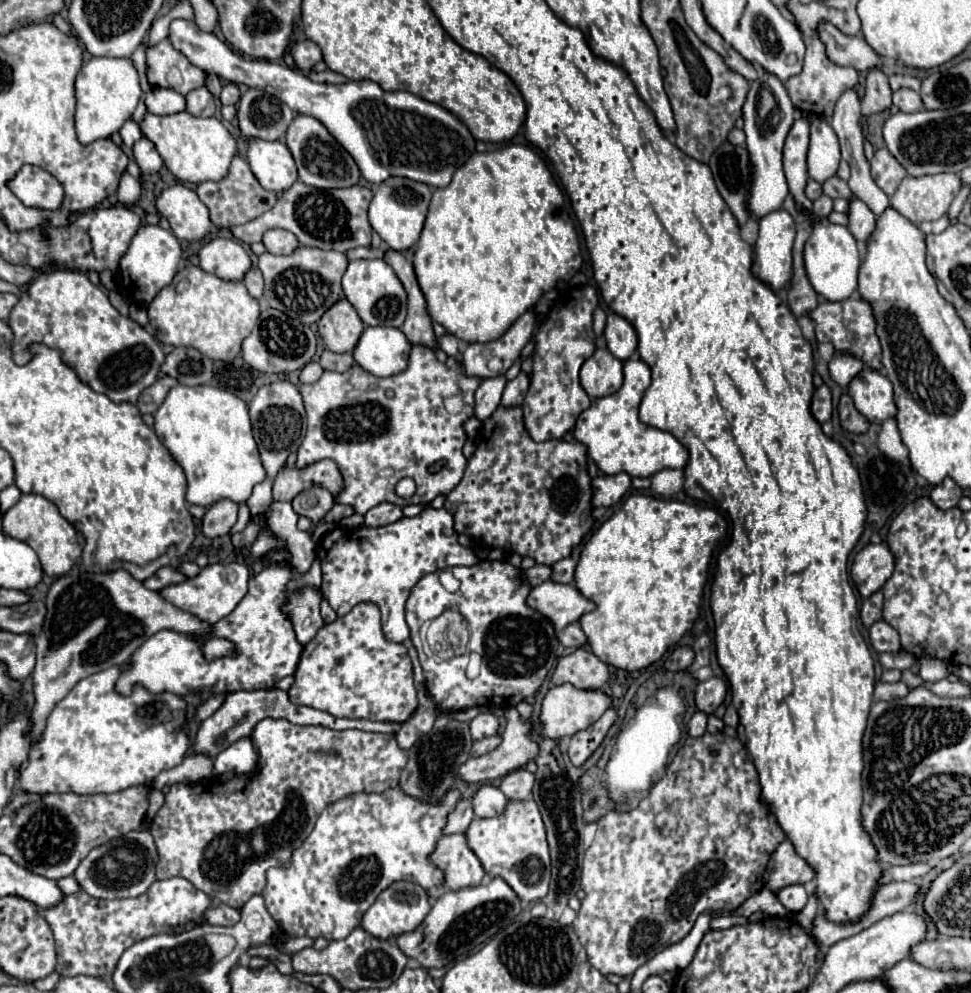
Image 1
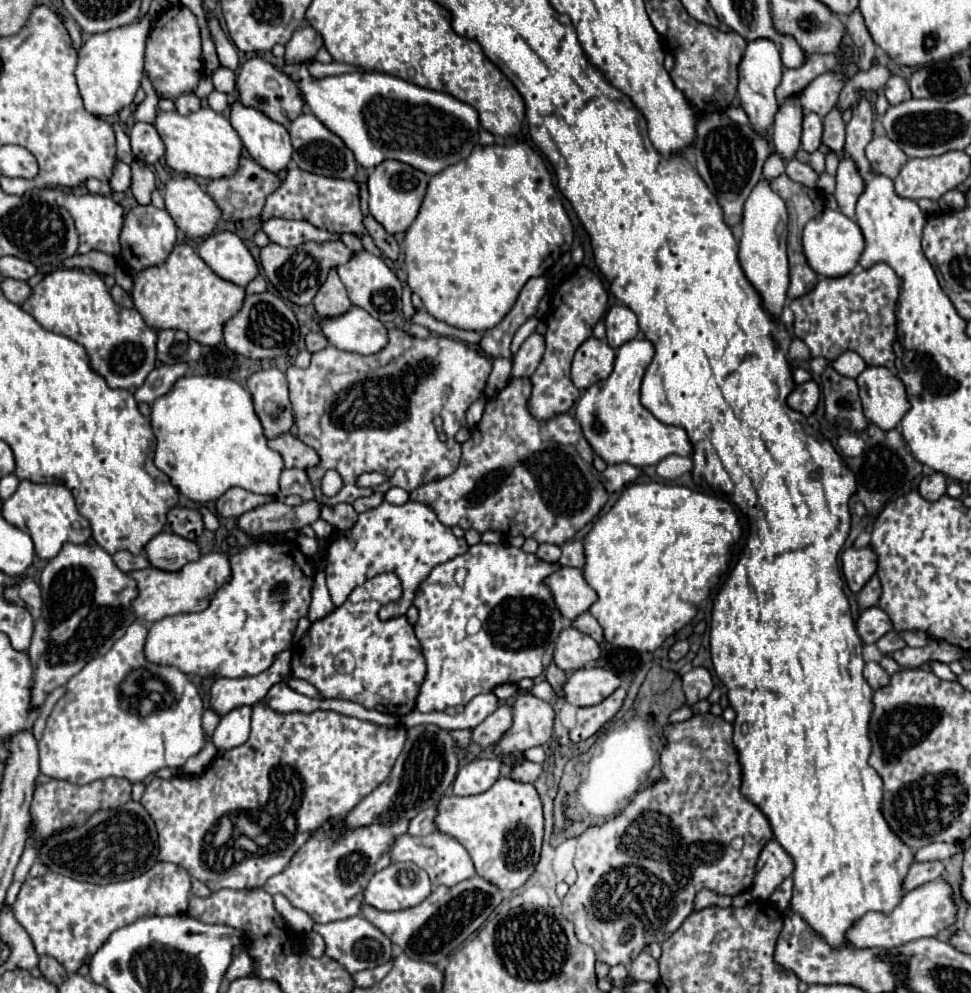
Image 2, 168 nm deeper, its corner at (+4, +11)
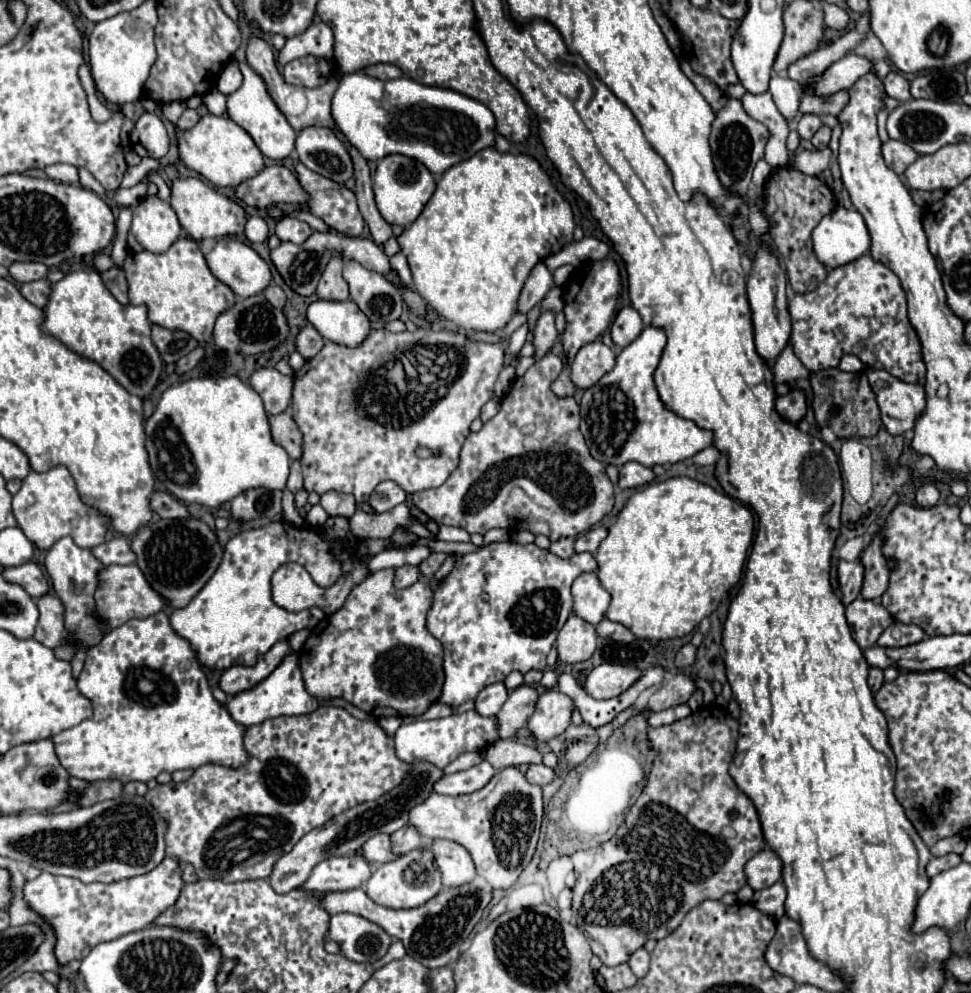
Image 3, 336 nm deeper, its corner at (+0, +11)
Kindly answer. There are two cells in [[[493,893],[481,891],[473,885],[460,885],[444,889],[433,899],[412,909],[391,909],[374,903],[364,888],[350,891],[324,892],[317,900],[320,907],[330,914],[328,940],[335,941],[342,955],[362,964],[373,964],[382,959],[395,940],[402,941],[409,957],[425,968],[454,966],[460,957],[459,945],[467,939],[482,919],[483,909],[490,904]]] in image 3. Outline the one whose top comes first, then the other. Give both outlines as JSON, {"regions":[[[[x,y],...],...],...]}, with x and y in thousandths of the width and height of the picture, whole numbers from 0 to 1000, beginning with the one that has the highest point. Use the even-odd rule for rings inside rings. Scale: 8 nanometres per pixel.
{"regions":[[[[474,891],[467,895],[457,895],[446,905],[433,913],[424,915],[403,915],[385,909],[375,894],[360,895],[360,897],[334,898],[326,906],[330,913],[340,922],[347,919],[359,918],[376,923],[395,936],[407,947],[414,948],[421,964],[438,972],[438,975],[468,973],[474,964],[473,952],[481,946],[490,931],[496,925],[497,915],[505,910],[508,899],[495,897],[487,891]]],[[[352,918],[340,922],[338,947],[345,948],[352,962],[373,971],[393,966],[407,948],[387,930],[365,919]]]]}

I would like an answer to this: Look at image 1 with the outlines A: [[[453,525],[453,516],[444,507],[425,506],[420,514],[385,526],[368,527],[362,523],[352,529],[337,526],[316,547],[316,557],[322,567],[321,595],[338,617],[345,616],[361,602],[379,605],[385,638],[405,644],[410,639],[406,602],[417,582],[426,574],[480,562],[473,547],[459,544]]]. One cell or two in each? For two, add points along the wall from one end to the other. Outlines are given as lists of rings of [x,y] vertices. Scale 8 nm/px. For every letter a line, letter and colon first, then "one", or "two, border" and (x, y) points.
A: one

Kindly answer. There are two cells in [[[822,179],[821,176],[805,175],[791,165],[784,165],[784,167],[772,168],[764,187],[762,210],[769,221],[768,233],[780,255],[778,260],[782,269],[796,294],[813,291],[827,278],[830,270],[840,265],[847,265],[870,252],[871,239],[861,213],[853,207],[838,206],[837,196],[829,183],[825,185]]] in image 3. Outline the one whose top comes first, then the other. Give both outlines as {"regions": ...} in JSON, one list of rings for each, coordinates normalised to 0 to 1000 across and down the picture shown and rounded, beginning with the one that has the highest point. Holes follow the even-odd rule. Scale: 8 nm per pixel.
{"regions":[[[[807,166],[795,169],[787,188],[785,211],[792,223],[791,235],[803,257],[801,262],[805,271],[820,296],[837,293],[852,280],[854,274],[841,261],[836,245],[836,234],[841,226],[863,207],[862,197],[854,184],[850,186],[847,180],[846,177],[829,176],[815,166]]],[[[861,207],[861,210],[850,217],[837,232],[836,245],[841,261],[855,273],[894,256],[896,254],[897,241],[893,226],[891,226],[891,222],[889,222],[885,212],[878,208]]]]}

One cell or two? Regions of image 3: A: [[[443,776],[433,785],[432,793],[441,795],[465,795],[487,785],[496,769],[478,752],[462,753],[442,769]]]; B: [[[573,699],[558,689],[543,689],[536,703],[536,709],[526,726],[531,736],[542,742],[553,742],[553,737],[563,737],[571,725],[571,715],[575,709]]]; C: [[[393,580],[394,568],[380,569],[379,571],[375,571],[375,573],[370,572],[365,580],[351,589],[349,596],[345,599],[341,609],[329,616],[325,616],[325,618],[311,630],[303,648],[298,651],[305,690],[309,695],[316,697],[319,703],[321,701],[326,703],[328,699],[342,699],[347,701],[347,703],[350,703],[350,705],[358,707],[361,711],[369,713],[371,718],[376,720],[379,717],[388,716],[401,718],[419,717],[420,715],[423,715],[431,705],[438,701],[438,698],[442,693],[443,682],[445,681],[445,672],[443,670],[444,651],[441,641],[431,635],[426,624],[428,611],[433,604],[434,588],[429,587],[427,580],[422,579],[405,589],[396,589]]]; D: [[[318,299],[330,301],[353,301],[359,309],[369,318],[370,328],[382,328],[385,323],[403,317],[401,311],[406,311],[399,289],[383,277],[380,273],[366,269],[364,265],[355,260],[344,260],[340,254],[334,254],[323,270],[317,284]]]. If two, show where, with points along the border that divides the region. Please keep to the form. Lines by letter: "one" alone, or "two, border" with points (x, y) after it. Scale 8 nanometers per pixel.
A: two, border (482, 758), (479, 762), (468, 768), (444, 774)
B: one
C: one
D: two, border (344, 260), (341, 274), (347, 283), (350, 299)

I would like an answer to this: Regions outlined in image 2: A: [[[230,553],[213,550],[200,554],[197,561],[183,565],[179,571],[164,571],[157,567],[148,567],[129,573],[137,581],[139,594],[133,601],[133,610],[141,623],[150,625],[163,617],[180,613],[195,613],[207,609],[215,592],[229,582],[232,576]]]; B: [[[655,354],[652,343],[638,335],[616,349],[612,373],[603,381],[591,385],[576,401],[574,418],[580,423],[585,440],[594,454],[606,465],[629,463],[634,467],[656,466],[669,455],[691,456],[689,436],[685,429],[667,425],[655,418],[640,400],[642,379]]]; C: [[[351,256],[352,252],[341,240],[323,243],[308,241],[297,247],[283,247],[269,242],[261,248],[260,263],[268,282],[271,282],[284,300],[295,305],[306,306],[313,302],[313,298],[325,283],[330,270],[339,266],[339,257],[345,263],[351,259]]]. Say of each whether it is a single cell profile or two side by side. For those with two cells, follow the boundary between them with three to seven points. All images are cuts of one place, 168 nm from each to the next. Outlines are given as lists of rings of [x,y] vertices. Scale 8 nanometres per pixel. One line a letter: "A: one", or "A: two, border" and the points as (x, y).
A: one
B: one
C: one

